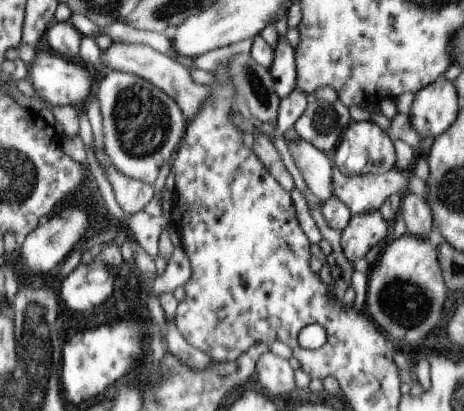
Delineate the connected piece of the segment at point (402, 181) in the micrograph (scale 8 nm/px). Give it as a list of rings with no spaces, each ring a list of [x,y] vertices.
[[[334,164],[331,166],[331,191],[343,205],[350,209],[351,216],[378,210],[390,194],[401,193],[403,190],[416,194],[416,196],[420,196],[425,201],[428,199],[426,182],[421,181],[413,174],[403,175],[392,168],[382,174],[362,173],[359,175],[349,175],[340,172]]]

